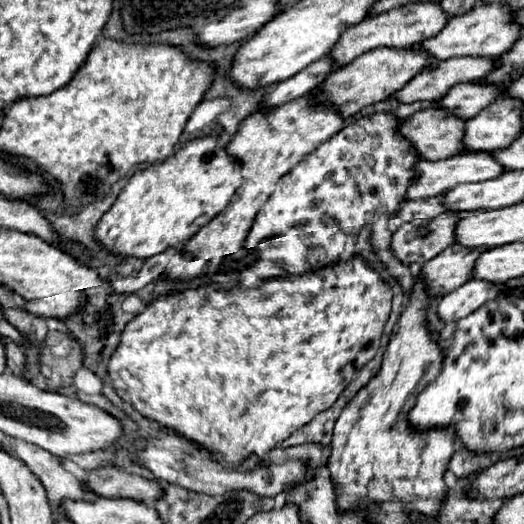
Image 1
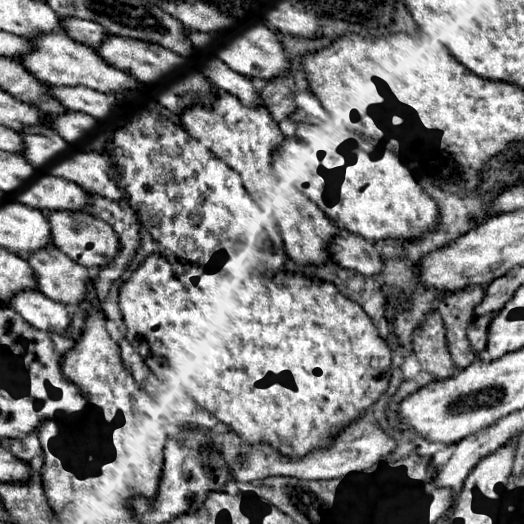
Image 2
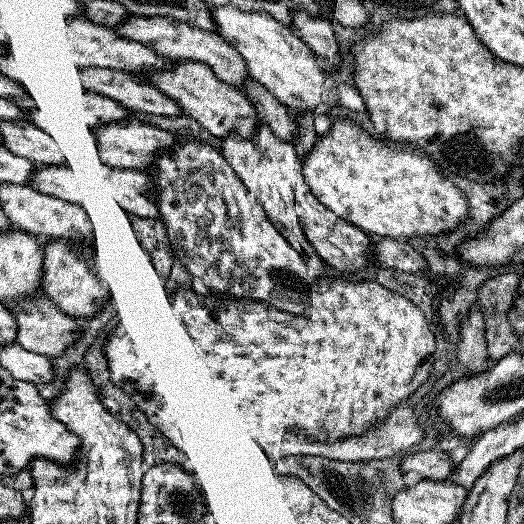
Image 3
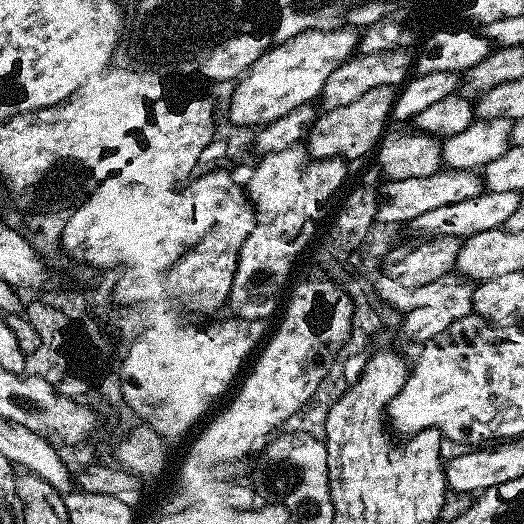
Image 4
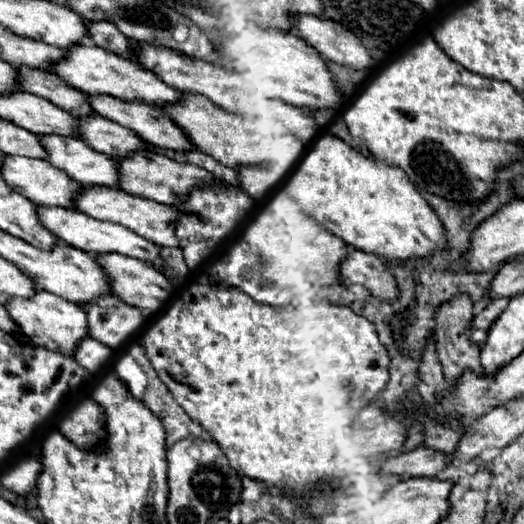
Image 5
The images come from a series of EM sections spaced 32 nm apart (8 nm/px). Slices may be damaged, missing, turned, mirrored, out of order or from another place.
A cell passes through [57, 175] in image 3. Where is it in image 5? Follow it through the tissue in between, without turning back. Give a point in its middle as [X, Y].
[155, 222]

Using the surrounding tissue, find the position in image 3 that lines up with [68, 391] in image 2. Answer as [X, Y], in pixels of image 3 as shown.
[53, 428]

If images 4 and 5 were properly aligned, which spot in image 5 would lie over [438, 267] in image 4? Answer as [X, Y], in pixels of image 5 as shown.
[115, 285]

